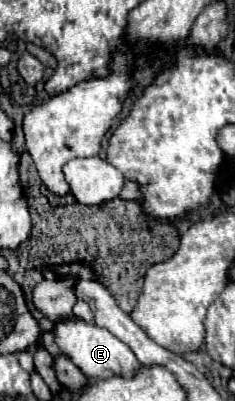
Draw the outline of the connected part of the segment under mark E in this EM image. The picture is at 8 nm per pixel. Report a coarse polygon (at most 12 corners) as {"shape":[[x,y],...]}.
{"shape":[[82,319],[60,321],[62,353],[90,379],[134,377],[132,349]]}

